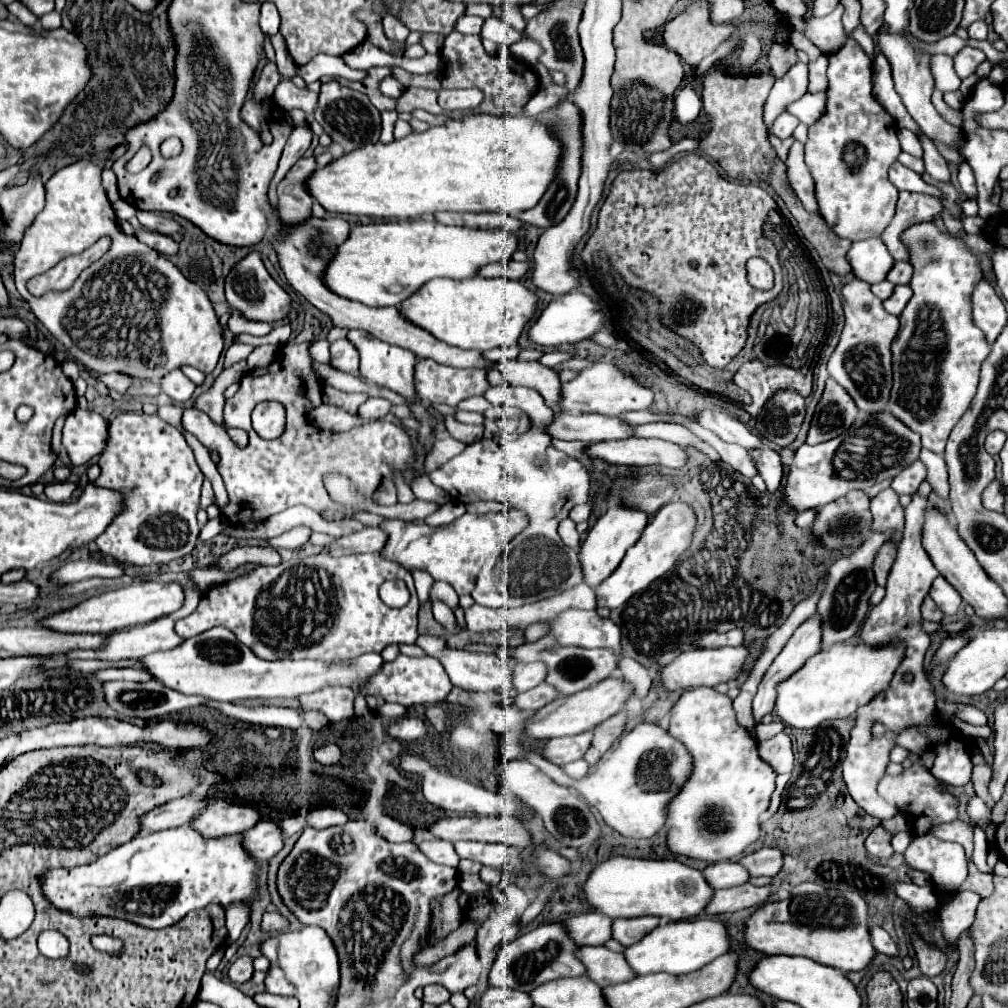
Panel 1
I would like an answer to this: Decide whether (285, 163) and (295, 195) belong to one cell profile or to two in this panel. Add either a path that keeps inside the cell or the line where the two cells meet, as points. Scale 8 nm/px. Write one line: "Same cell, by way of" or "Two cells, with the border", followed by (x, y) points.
Two cells, with the border (275, 208), (277, 206), (278, 183), (286, 176), (287, 170), (290, 170), (298, 162), (298, 159), (301, 159), (304, 156)

